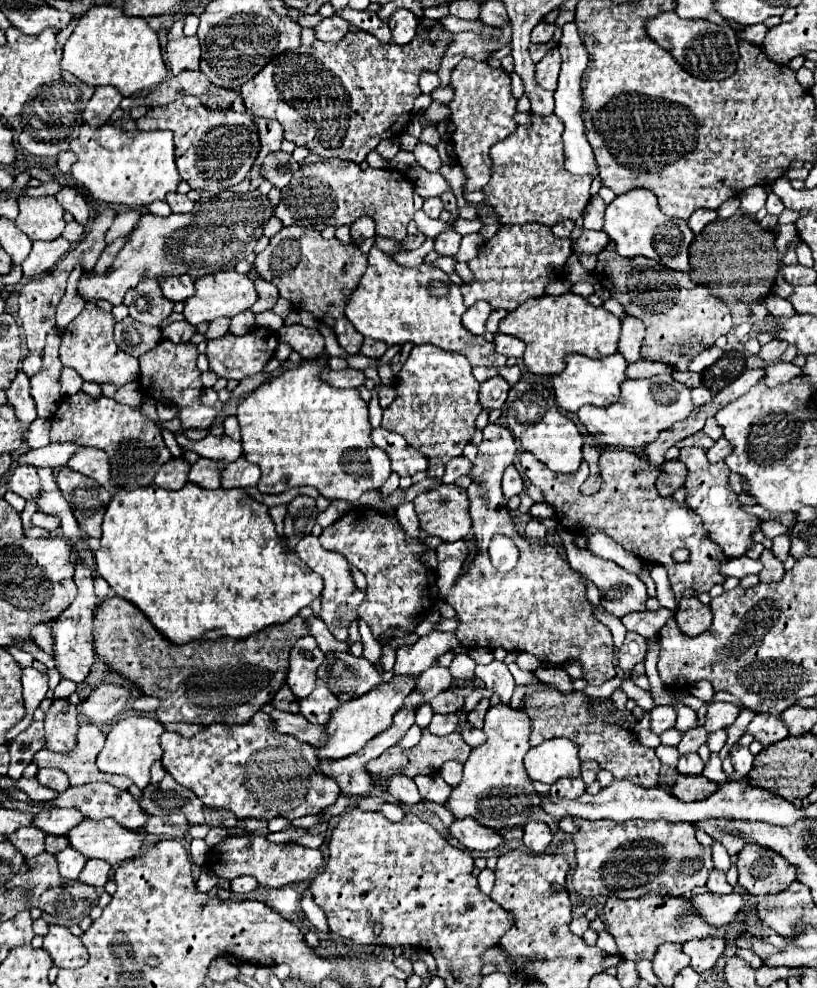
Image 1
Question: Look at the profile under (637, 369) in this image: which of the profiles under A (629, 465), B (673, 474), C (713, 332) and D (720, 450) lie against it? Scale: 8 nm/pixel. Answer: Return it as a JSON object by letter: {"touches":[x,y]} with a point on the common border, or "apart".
{"A":"apart","B":"apart","C":{"touches":[658,361]},"D":"apart"}

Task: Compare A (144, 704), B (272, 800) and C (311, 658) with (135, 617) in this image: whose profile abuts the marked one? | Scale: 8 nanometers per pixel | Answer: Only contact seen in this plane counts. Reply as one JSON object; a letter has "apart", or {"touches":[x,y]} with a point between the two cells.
{"A":{"touches":[155,697]},"B":{"touches":[232,723]},"C":{"touches":[289,656]}}

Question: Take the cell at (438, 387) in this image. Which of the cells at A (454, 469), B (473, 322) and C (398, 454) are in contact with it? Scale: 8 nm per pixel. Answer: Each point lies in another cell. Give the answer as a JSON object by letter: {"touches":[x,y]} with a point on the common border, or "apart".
{"A":{"touches":[453,458]},"B":"apart","C":{"touches":[407,442]}}

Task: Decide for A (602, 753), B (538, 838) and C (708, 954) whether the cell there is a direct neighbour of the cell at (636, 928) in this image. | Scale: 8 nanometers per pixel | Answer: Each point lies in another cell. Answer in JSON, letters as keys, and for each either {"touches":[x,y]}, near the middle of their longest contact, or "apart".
{"A":"apart","B":"apart","C":{"touches":[702,938]}}

